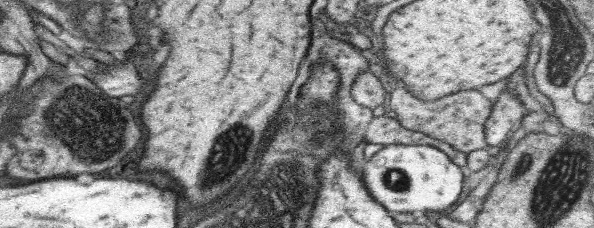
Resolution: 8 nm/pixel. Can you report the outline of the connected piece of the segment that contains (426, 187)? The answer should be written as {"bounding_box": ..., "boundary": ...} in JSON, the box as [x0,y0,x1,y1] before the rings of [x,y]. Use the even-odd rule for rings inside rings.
{"bounding_box":[361,144,462,212],"boundary":[[[389,144],[378,150],[361,169],[361,179],[370,196],[387,211],[438,212],[452,206],[462,192],[462,173],[442,151],[428,145]]]}

